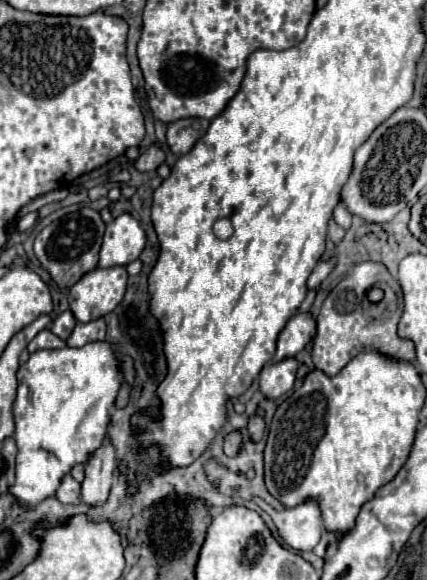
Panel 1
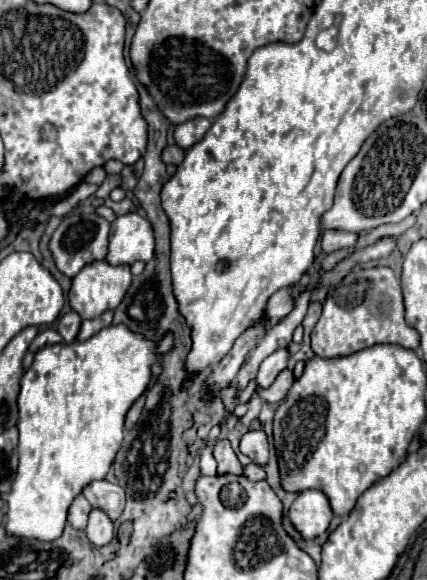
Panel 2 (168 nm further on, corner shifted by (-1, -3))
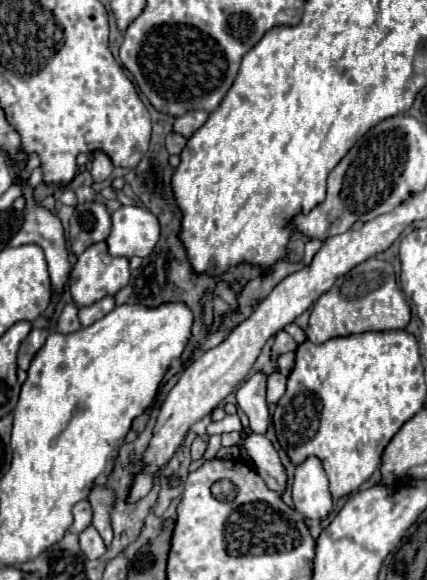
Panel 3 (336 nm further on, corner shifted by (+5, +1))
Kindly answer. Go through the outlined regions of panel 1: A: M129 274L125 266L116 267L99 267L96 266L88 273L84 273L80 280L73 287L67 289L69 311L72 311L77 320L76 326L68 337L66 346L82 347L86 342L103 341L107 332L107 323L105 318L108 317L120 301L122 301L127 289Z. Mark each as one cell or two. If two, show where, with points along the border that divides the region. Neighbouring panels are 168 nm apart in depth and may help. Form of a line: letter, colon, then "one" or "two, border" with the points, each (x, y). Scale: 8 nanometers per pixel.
A: two, border (105, 317), (100, 316), (87, 322), (77, 322)

